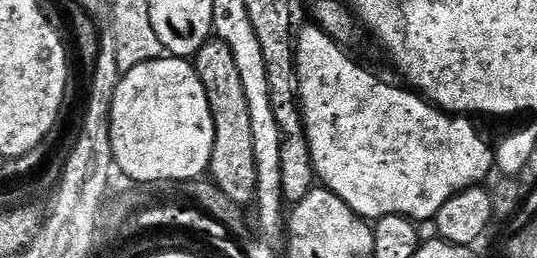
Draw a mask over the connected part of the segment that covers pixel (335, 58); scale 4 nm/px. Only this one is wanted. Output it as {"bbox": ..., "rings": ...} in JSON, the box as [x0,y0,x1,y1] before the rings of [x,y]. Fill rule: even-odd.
{"bbox":[294,24,492,223],"rings":[[[314,24],[294,38],[296,92],[304,117],[317,179],[336,193],[359,218],[406,216],[417,223],[436,213],[458,192],[481,185],[492,170],[492,150],[468,116],[449,114],[403,85],[391,86],[348,55],[349,51]]]}

